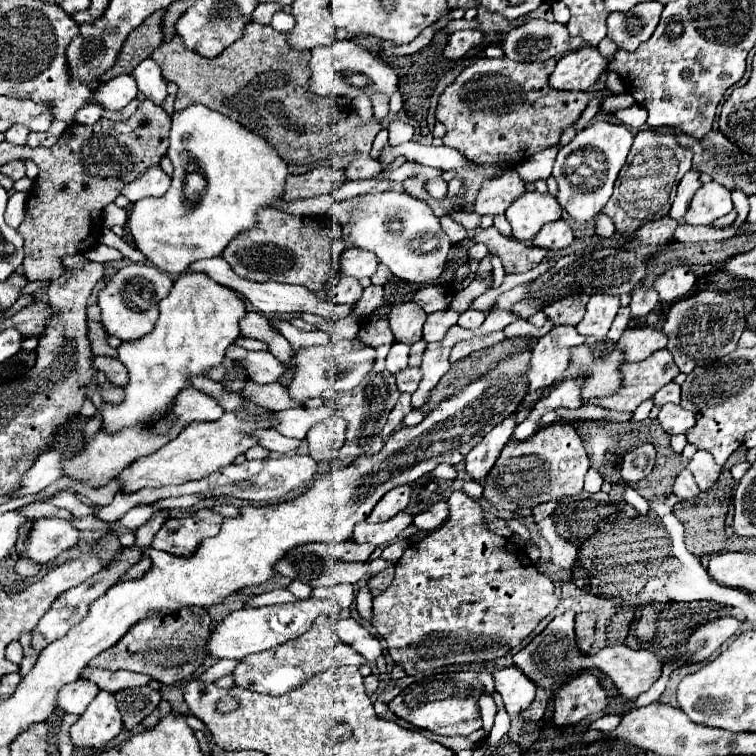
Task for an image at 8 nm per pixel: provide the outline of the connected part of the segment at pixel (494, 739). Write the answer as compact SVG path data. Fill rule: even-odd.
M498 692L491 694L496 706L497 714L495 715L494 725L488 735L489 748L495 747L495 745L506 735L510 728L510 717L506 712L502 700L502 696Z

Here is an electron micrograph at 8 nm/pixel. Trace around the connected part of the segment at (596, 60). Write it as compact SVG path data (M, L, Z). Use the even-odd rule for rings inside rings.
M582 47L558 59L548 83L556 90L586 91L596 83L606 65L608 61L598 53L596 47Z

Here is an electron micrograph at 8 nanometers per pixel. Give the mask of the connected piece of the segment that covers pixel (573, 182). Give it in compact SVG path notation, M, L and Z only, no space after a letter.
M594 121L582 129L568 145L560 147L554 163L554 179L558 181L558 203L578 223L592 221L612 195L612 185L630 151L634 135L622 123Z

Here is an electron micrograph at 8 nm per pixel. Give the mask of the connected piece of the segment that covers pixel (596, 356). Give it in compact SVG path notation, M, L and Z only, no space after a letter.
M604 339L604 341L596 341L596 343L584 343L584 345L576 345L576 349L572 349L572 361L568 365L568 373L564 373L564 377L556 379L552 385L548 385L542 393L540 393L540 399L546 397L554 387L558 387L562 381L570 379L574 373L578 373L580 369L588 369L588 377L586 377L586 383L582 387L582 405L590 403L592 399L596 397L610 397L612 393L618 393L620 391L620 385L622 385L622 379L624 375L620 373L620 365L624 363L624 353L620 353L620 347L618 343L610 341L610 339Z

